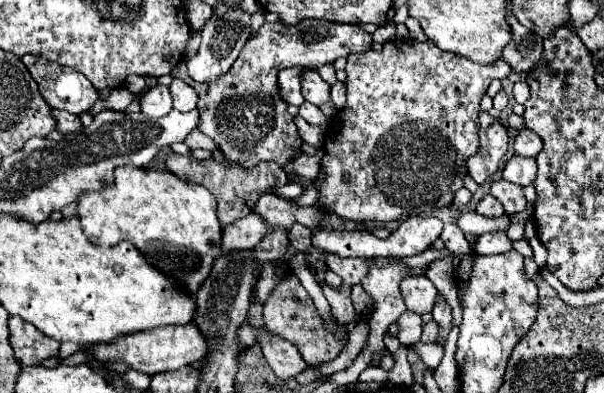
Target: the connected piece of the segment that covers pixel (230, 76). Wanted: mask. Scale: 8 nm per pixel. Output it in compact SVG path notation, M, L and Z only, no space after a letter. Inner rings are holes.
M303 19L303 23L297 23L295 27L283 27L283 23L263 23L259 27L259 31L255 33L255 37L251 37L247 41L247 45L243 47L241 55L237 57L237 61L233 63L233 67L219 77L213 83L195 83L189 75L187 75L187 65L185 61L179 61L175 65L175 71L171 71L171 77L181 79L185 83L189 83L195 93L199 95L199 131L203 135L207 135L209 139L213 139L219 147L219 151L223 153L223 157L229 163L237 163L243 169L255 167L261 161L275 161L279 165L289 163L291 159L301 155L301 137L297 133L295 121L293 117L287 113L287 103L281 99L279 91L275 91L279 87L277 83L277 73L281 69L293 67L293 65L305 65L305 67L321 67L325 63L333 63L339 57L347 57L351 53L361 53L367 51L371 45L371 35L357 29L355 25L345 25L345 23L331 23L325 19Z

